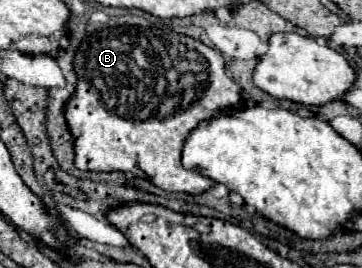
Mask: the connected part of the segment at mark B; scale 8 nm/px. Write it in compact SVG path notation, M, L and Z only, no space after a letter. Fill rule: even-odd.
M107 26L85 36L75 52L73 68L77 74L77 94L65 104L65 122L73 136L75 166L79 170L119 170L145 176L167 192L201 194L215 184L211 178L181 166L181 148L187 134L199 122L209 120L219 110L241 104L241 88L225 74L223 54L219 50L169 28Z

